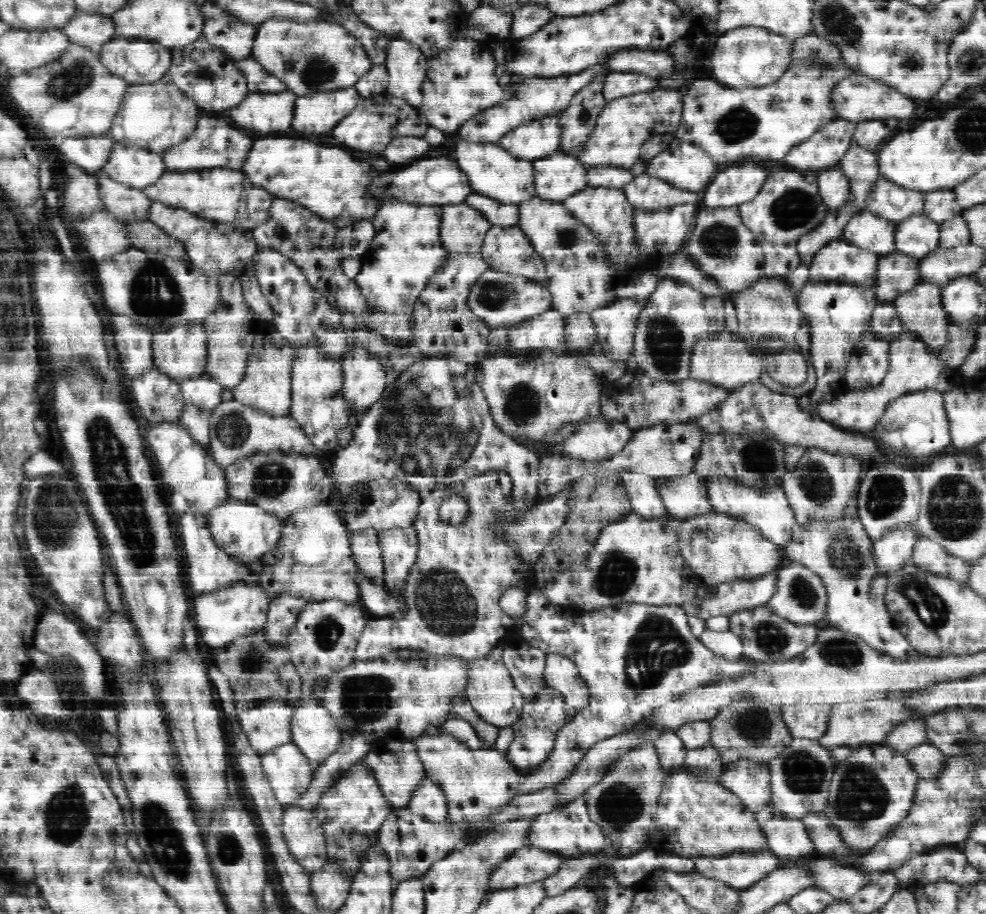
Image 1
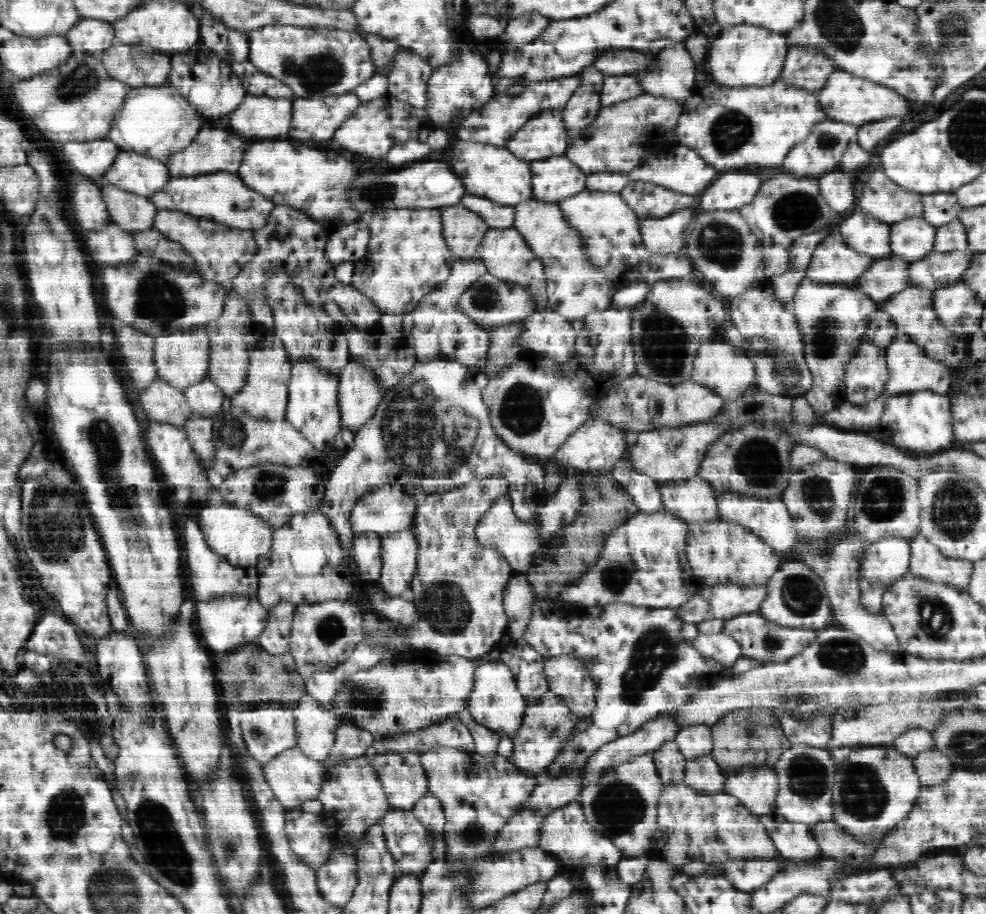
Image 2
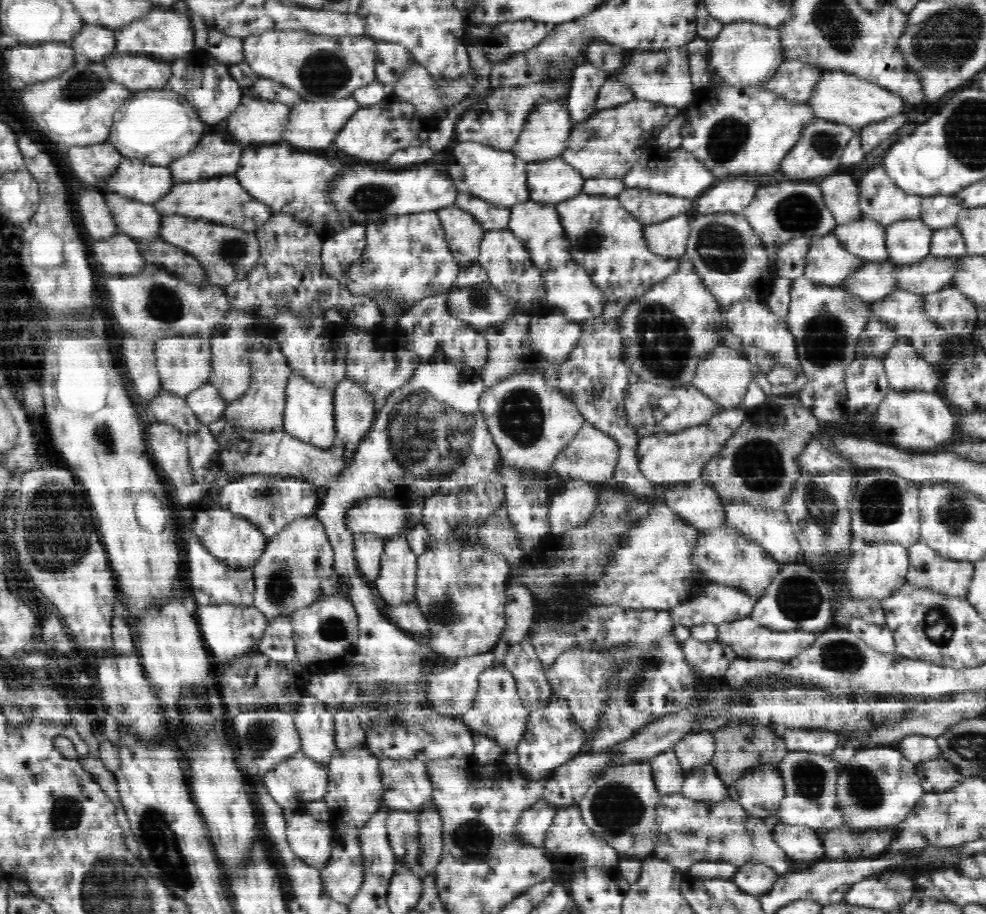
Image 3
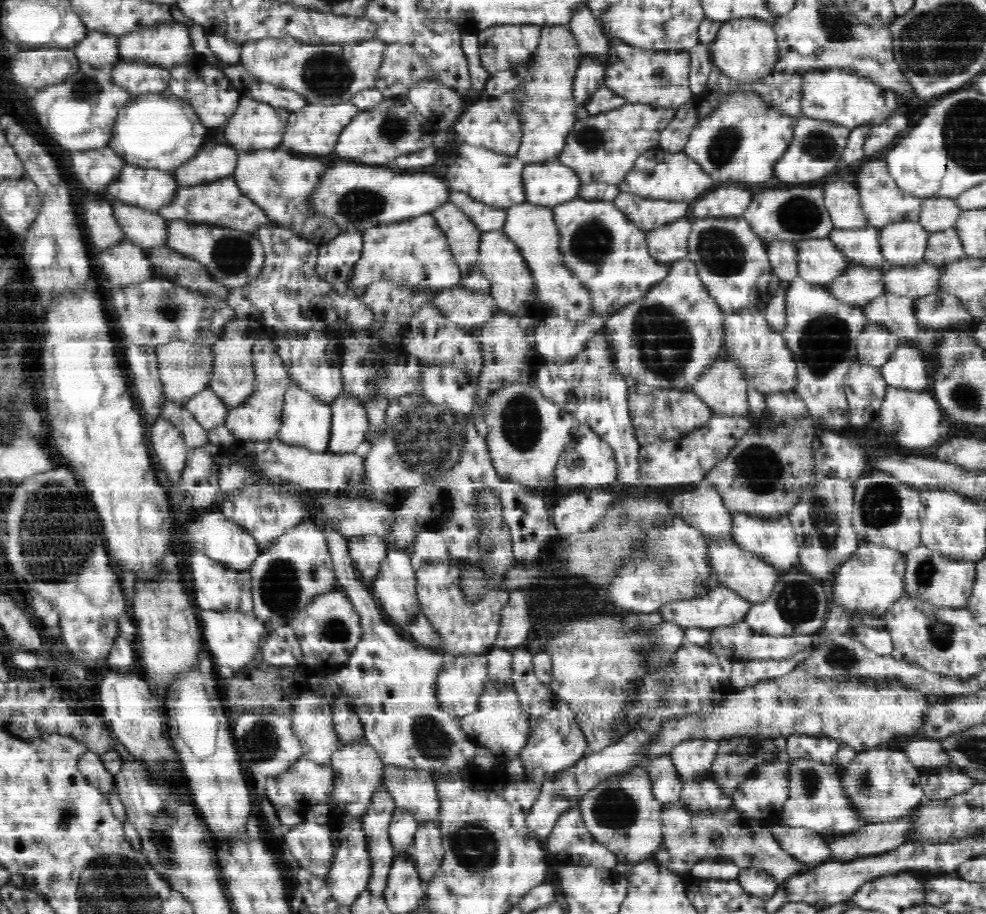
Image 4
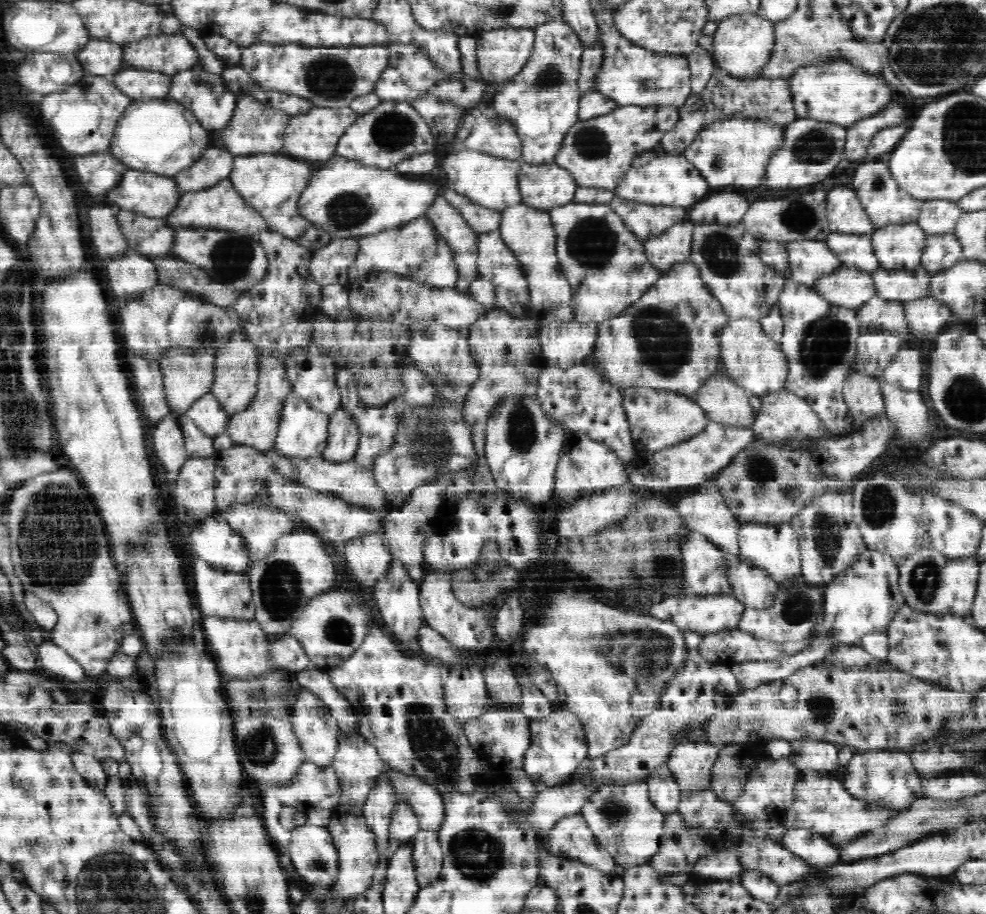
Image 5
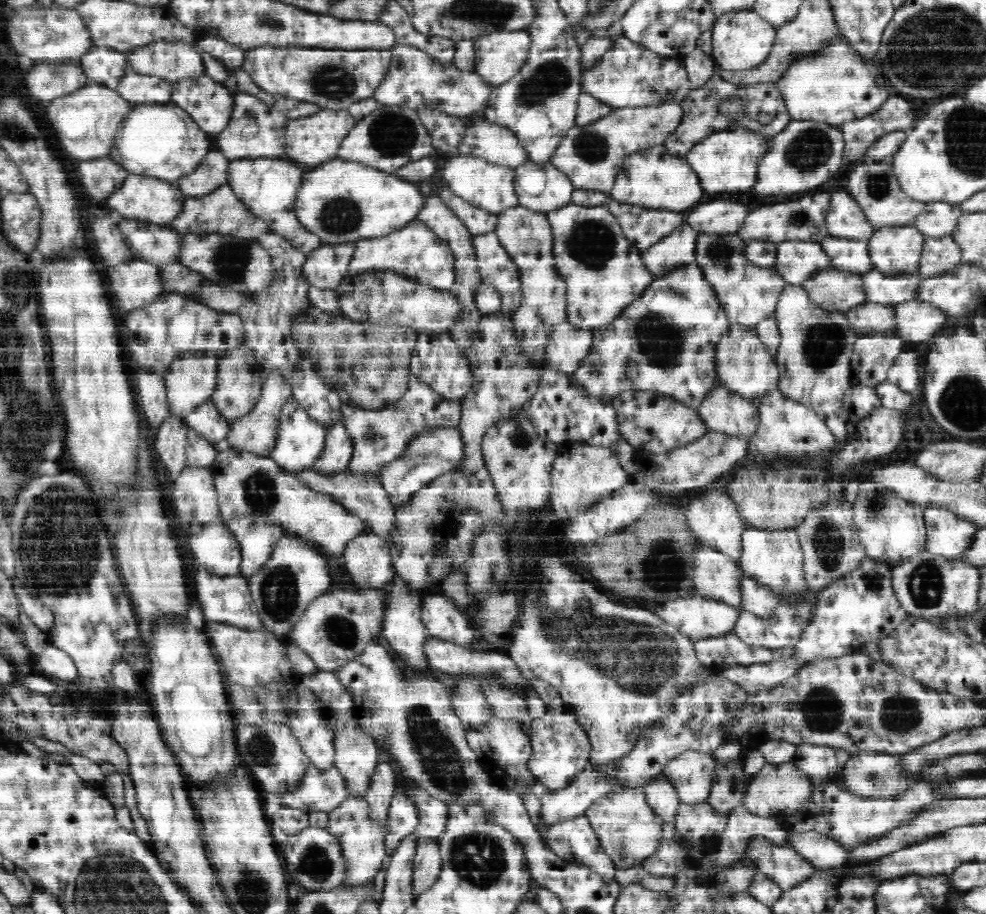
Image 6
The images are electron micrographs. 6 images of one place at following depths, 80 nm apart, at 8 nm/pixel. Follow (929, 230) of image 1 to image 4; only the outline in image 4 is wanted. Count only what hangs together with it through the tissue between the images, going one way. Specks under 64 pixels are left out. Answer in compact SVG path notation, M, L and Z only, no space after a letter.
M914 220L883 226L879 242L886 267L908 267L924 261L929 234L919 221Z

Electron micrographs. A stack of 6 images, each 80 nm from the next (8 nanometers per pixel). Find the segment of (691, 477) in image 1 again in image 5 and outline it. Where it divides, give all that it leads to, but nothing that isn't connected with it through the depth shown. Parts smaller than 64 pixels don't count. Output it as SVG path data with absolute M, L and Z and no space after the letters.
M713 480L703 482L695 493L685 496L677 503L676 510L680 513L689 530L703 534L708 542L716 545L720 550L738 553L739 520L724 501L720 489L714 486Z

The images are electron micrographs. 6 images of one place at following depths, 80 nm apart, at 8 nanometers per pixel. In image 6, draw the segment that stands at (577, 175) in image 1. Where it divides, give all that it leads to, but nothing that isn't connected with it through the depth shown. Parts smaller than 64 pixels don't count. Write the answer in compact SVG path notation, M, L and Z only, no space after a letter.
M532 162L522 164L515 168L515 189L519 200L519 205L530 210L549 213L551 210L556 210L562 206L571 203L572 193L575 191L573 183L566 174L558 167L552 166L549 162L544 163L544 176L546 176L546 186L540 194L528 194L524 188L524 184L518 180L524 170L532 170Z

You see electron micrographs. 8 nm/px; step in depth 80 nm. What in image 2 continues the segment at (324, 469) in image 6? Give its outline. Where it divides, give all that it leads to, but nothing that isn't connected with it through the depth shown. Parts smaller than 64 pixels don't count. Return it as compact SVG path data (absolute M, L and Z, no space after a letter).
M349 361L342 368L338 390L338 404L341 407L341 428L351 430L356 435L359 427L368 418L374 416L375 410L384 395L382 393L382 384L378 383L378 375L374 376L370 372L370 366L365 366L365 363L352 364Z

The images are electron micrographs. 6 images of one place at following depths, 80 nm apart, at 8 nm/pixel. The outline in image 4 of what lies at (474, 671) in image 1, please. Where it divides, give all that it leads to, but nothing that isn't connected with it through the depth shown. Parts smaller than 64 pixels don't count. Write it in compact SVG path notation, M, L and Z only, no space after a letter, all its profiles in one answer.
M489 676L484 682L484 692L478 702L478 710L460 717L461 727L478 746L487 746L495 756L507 756L508 760L518 758L530 734L530 714L522 710L518 695L512 684L504 686Z

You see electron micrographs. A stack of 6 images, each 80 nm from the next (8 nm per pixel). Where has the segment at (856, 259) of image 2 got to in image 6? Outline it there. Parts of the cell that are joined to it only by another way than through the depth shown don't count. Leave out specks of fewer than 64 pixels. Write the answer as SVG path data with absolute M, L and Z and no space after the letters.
M784 241L777 243L776 250L773 268L781 274L787 284L801 285L813 277L814 273L833 268L821 243Z

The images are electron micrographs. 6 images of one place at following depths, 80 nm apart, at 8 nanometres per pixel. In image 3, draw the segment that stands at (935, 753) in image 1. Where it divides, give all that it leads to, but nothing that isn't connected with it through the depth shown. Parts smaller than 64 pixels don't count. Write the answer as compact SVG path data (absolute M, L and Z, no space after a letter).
M943 755L926 759L916 765L916 774L920 777L925 792L946 792L955 786L962 776L956 767Z

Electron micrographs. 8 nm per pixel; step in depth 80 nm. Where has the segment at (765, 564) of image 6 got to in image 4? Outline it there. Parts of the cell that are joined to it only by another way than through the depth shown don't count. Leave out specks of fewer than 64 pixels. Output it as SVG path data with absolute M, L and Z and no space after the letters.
M732 511L733 539L742 550L753 551L773 566L780 574L799 567L799 544L794 527L788 522L788 516L762 518L761 515L746 514L745 511Z

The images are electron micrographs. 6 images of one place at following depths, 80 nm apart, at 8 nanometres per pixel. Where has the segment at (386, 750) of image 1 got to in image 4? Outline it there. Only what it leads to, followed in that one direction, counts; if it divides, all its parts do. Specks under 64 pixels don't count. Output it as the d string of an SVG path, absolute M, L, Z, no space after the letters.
M386 764L382 785L391 795L396 808L416 816L419 824L439 822L437 788L429 772Z

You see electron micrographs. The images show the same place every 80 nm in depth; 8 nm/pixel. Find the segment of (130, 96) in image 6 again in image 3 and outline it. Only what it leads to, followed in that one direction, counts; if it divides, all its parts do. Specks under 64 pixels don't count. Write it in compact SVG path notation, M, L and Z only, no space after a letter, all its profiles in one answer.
M118 51L104 61L110 78L131 91L158 90L168 87L171 63L130 51Z

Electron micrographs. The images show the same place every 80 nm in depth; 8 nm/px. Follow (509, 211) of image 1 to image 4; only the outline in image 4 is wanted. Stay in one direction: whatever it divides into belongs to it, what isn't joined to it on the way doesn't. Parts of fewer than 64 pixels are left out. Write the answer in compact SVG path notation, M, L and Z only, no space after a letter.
M451 189L450 202L455 204L482 233L500 230L505 225L505 209L488 206L472 198L468 193Z

